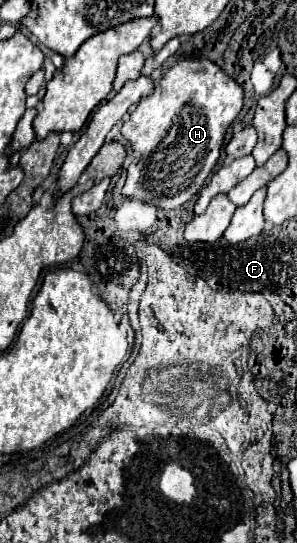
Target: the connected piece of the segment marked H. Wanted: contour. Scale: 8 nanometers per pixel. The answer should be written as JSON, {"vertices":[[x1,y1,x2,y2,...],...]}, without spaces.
{"vertices":[[184,58,166,70,166,74,154,84,152,94,142,98,130,118,122,124,122,136,132,144,132,164,126,168,128,176,122,188,124,196,140,202,152,202,164,210,174,210,188,204,212,174,220,158,224,134,242,110,242,98,242,86,208,58]]}

